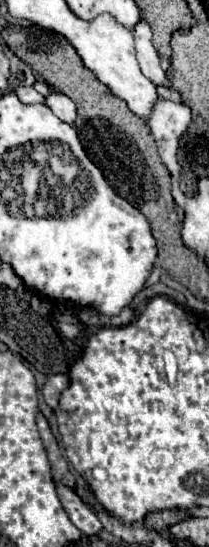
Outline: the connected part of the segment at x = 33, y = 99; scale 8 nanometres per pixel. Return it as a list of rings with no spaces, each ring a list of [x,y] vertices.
[[[19,86],[19,91],[16,91],[16,95],[23,104],[45,104],[45,98],[35,90],[35,88],[25,88],[25,86]]]

